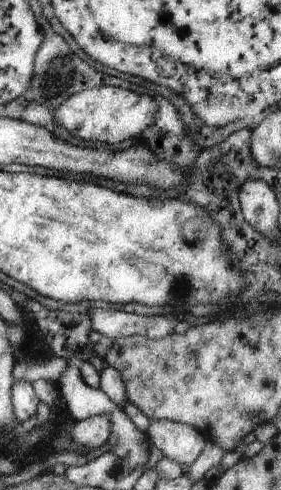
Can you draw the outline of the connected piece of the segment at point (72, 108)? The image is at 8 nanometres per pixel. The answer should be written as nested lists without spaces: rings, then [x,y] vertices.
[[[110,86],[92,87],[78,91],[70,95],[65,101],[62,101],[62,104],[54,110],[54,120],[56,120],[56,124],[66,129],[72,137],[76,137],[81,141],[112,144],[139,135],[144,129],[152,125],[156,120],[156,102],[152,98],[148,98],[148,96],[138,96],[138,94],[122,90],[122,88],[110,88]]]

